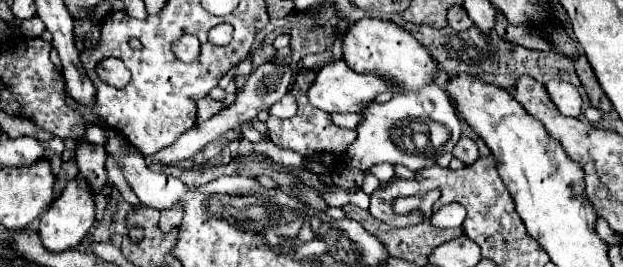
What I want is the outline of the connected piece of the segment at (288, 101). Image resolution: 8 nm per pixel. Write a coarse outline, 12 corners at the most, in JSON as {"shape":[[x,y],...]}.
{"shape":[[288,91],[268,111],[272,117],[288,119],[296,113],[296,99]]}

